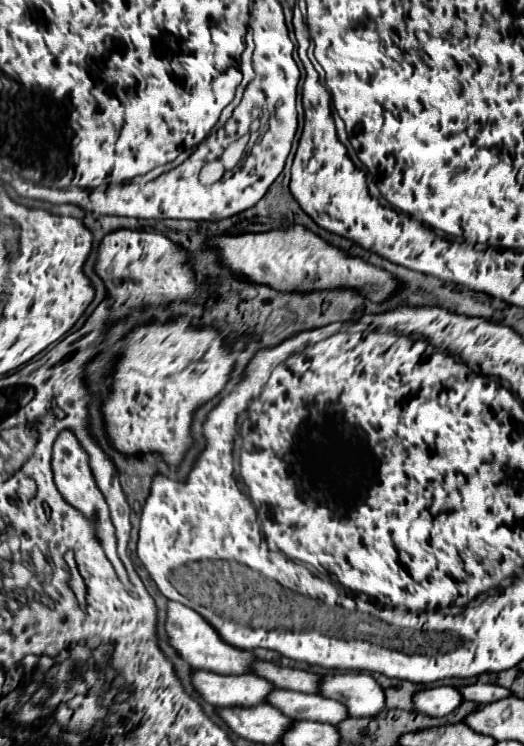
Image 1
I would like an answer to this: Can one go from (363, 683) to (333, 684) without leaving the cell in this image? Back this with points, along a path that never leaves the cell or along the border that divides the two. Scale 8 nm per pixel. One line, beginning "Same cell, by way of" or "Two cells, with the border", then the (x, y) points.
Same cell, by way of (348, 684)

